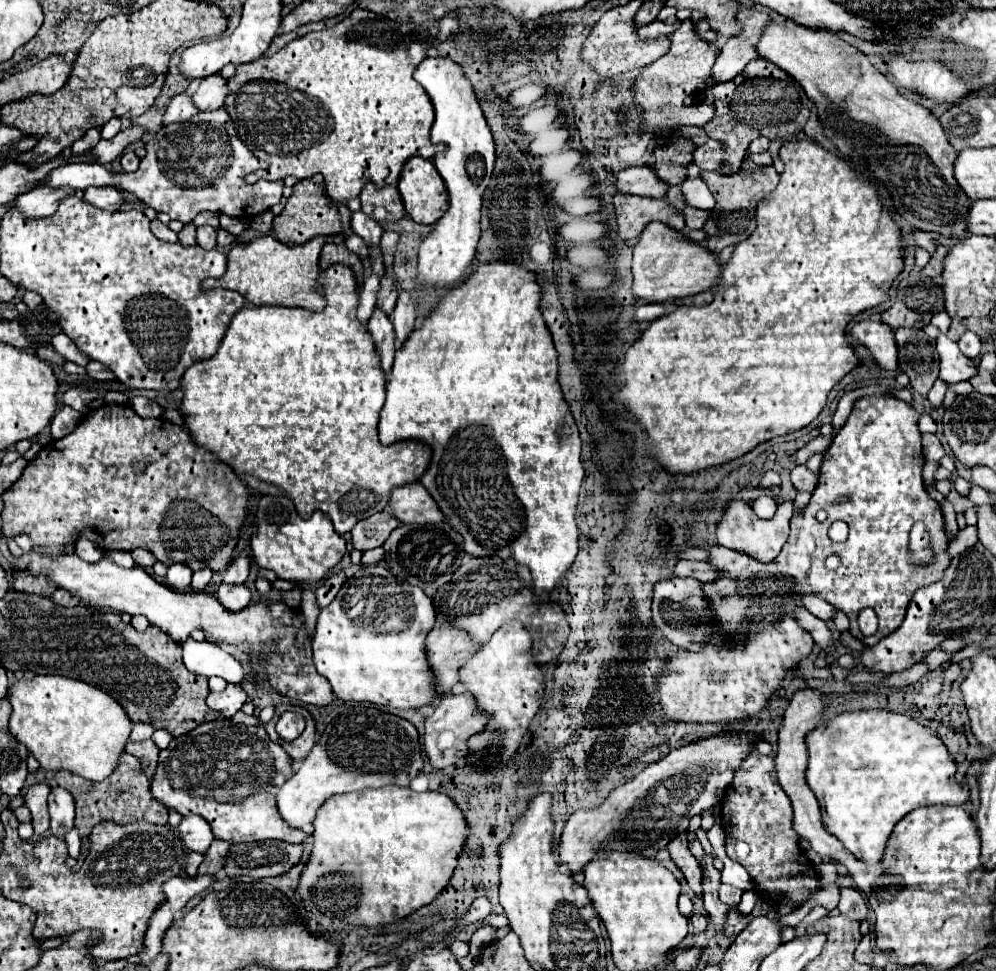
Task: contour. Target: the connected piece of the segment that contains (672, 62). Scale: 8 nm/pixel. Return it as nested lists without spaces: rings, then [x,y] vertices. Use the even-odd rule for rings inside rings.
[[[690,19],[682,21],[680,27],[668,35],[670,49],[658,61],[650,63],[634,81],[630,93],[634,103],[642,107],[642,119],[638,133],[658,133],[678,125],[704,127],[714,117],[714,97],[710,93],[712,65],[716,61],[716,47],[708,45],[696,35]]]

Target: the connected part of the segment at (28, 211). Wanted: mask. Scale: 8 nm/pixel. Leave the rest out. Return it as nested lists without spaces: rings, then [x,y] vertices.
[[[36,187],[24,195],[18,195],[16,199],[16,209],[28,219],[42,219],[52,215],[58,209],[58,203],[70,195],[72,189],[70,187],[62,187],[62,189],[52,189],[52,187]]]

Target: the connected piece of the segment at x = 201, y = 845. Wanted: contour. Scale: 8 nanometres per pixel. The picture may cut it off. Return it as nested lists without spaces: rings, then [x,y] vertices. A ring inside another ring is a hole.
[[[184,817],[178,831],[182,835],[184,845],[196,853],[204,853],[214,839],[210,825],[202,817]]]

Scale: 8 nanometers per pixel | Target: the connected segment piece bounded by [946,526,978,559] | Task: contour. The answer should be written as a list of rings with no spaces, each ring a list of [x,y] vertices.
[[[967,526],[966,529],[962,529],[962,531],[958,533],[958,537],[956,537],[954,541],[950,541],[946,553],[948,553],[948,557],[952,559],[952,557],[964,553],[968,547],[972,547],[976,541],[978,541],[977,527]]]

